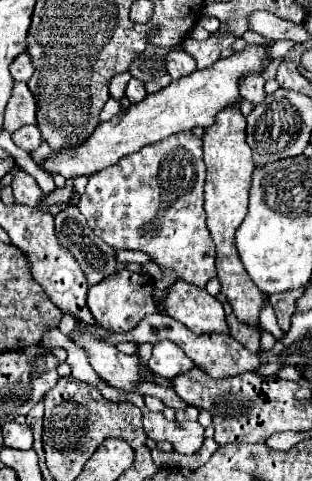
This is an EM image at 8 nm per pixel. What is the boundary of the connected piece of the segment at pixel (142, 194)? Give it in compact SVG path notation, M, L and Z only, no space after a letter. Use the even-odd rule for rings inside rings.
M180 132L92 174L78 202L88 226L108 246L142 250L166 272L160 282L154 282L152 294L160 314L166 314L164 298L176 280L206 286L216 276L216 248L204 224L204 176L202 140L192 132ZM162 192L168 194L168 204L162 202Z

